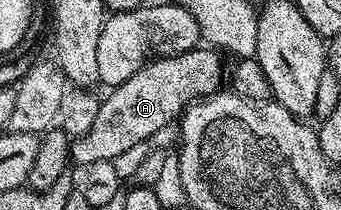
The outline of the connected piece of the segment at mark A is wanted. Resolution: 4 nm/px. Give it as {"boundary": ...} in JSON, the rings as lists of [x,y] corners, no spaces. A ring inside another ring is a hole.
{"boundary":[[[199,46],[194,49],[190,49],[184,53],[179,53],[172,56],[157,57],[150,60],[145,66],[141,67],[136,71],[128,80],[126,80],[122,85],[113,87],[109,92],[108,96],[104,96],[100,101],[100,106],[98,112],[92,123],[92,128],[83,137],[77,137],[69,143],[69,161],[74,165],[89,165],[96,161],[117,161],[118,157],[128,153],[132,148],[136,147],[138,144],[146,141],[148,138],[152,137],[154,134],[158,133],[160,130],[164,129],[166,126],[172,125],[183,115],[184,109],[188,107],[191,103],[198,99],[204,99],[205,96],[211,96],[213,93],[221,89],[222,82],[222,60],[220,58],[221,53],[217,49],[209,48],[206,46]]]}

